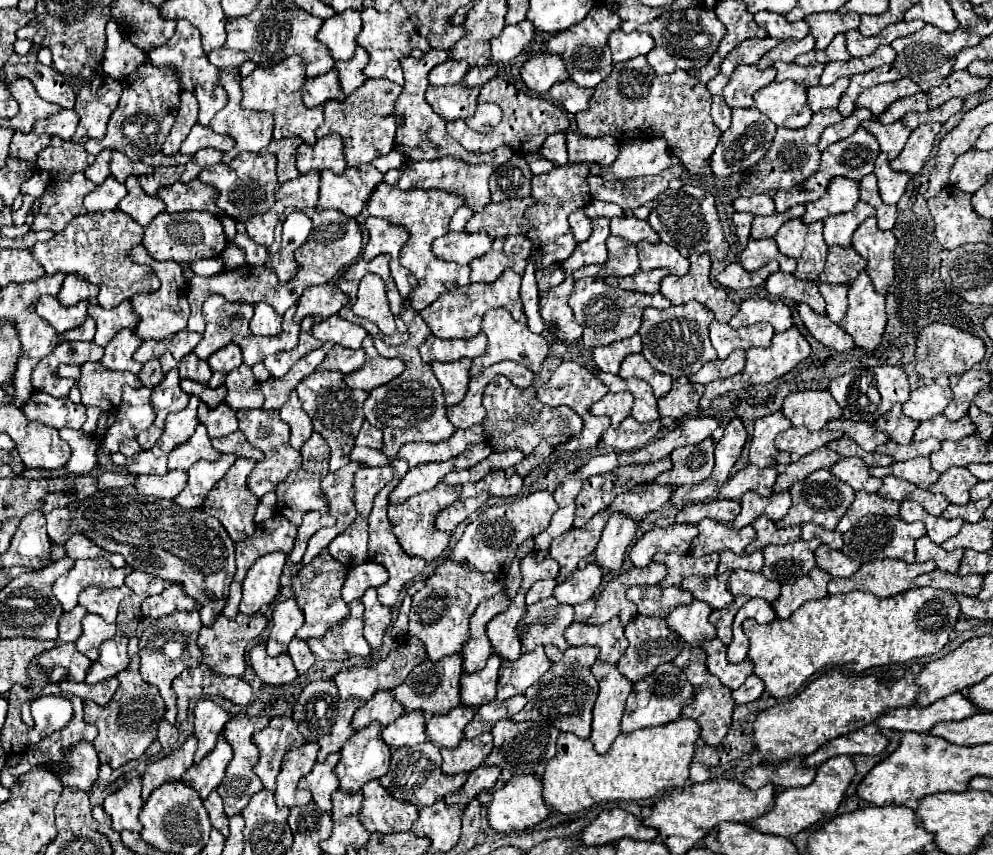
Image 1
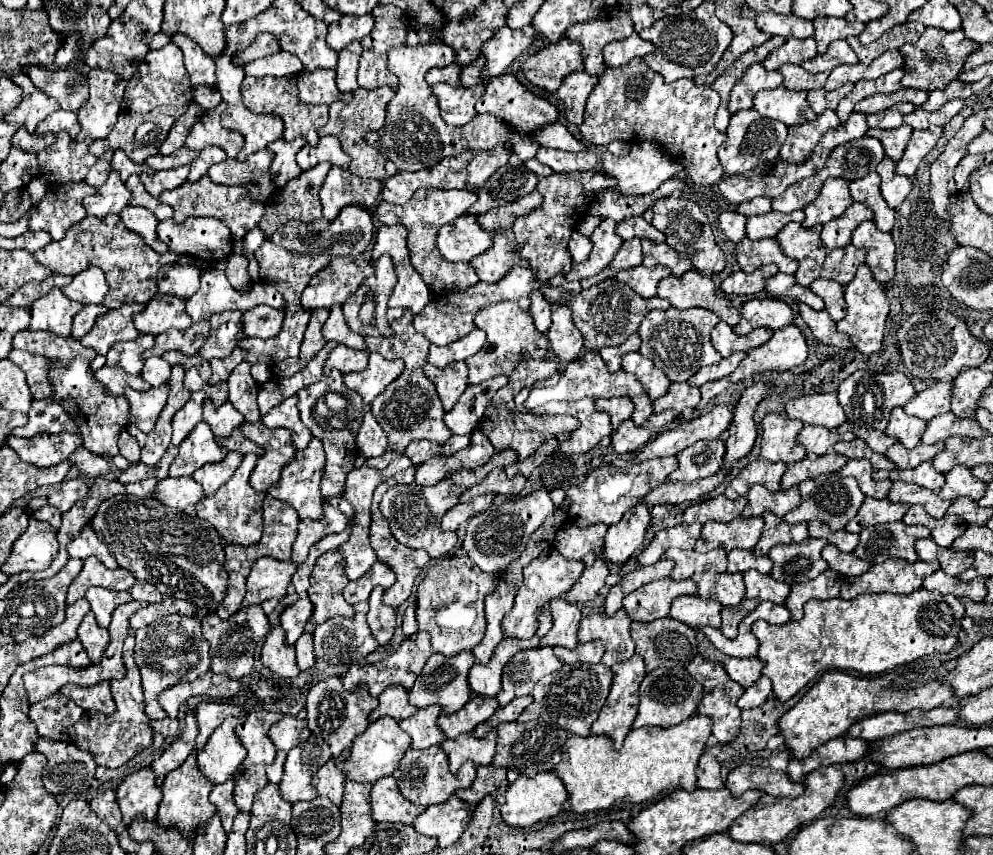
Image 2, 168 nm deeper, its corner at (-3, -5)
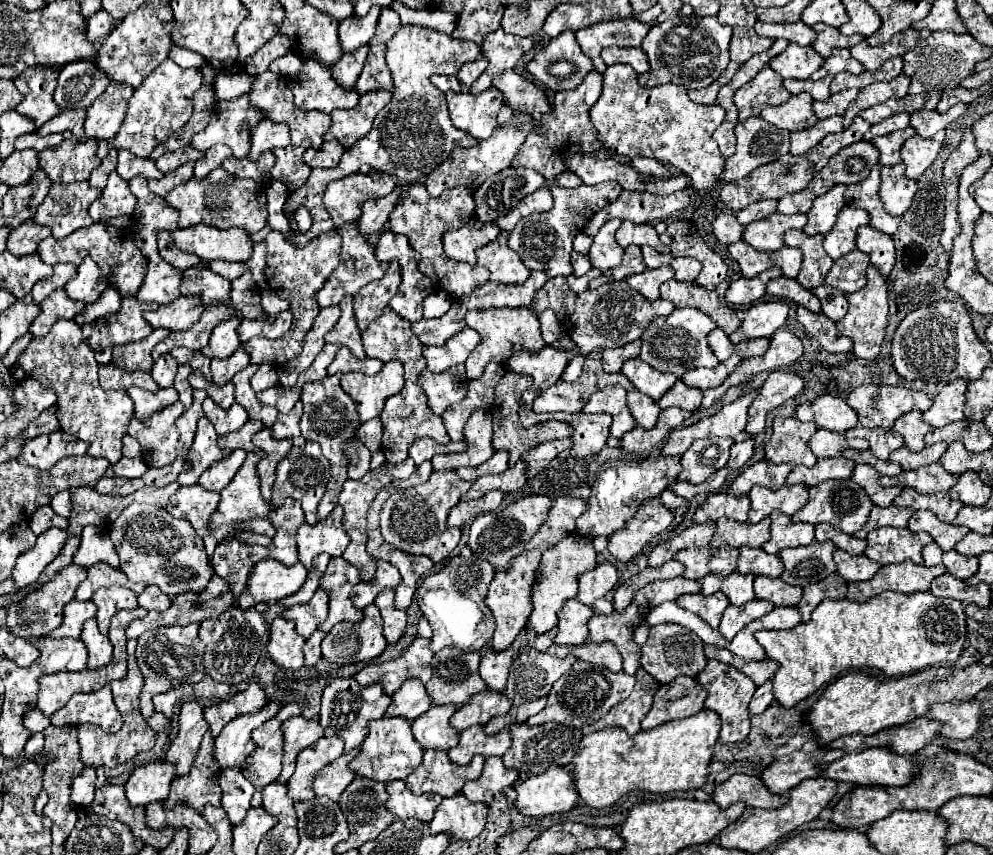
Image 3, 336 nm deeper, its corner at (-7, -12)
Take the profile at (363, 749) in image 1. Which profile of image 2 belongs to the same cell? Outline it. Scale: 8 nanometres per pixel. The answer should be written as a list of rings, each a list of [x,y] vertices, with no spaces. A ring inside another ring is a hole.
[[[385,717],[379,719],[375,723],[371,723],[365,733],[361,733],[351,747],[351,755],[345,761],[339,761],[337,767],[345,773],[345,777],[349,781],[367,781],[367,783],[375,783],[387,775],[393,775],[393,771],[399,767],[399,761],[403,757],[403,753],[409,749],[409,739],[407,733],[403,733],[397,725],[395,719]]]

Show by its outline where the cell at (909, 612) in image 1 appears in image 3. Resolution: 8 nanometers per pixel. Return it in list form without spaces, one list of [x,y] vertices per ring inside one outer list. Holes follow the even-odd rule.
[[[883,592],[865,602],[855,600],[823,600],[815,610],[809,622],[801,622],[799,626],[777,632],[777,630],[761,630],[755,632],[757,642],[765,648],[767,656],[779,662],[779,670],[773,676],[773,694],[783,708],[793,708],[797,702],[815,694],[821,686],[829,684],[841,674],[855,670],[881,670],[885,676],[901,676],[915,672],[925,666],[933,666],[937,662],[955,662],[963,650],[963,642],[967,636],[965,612],[963,604],[951,598],[937,598],[929,592],[915,594],[897,594]]]

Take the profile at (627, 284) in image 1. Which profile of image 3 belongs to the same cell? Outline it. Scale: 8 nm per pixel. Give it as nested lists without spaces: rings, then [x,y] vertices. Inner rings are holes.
[[[661,266],[657,270],[645,270],[641,274],[633,274],[627,278],[627,284],[631,288],[635,288],[637,292],[641,292],[647,300],[657,300],[659,298],[659,286],[667,280],[671,280],[675,276],[675,272],[671,270],[671,266]]]

